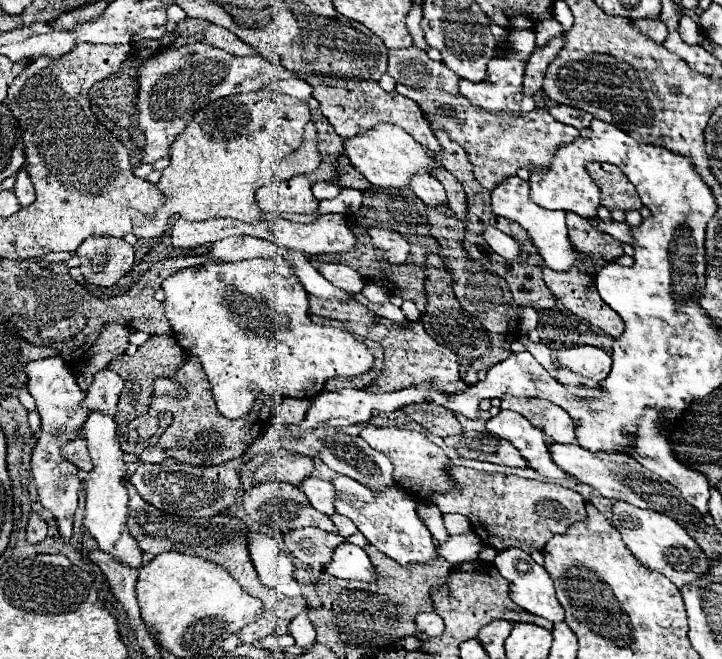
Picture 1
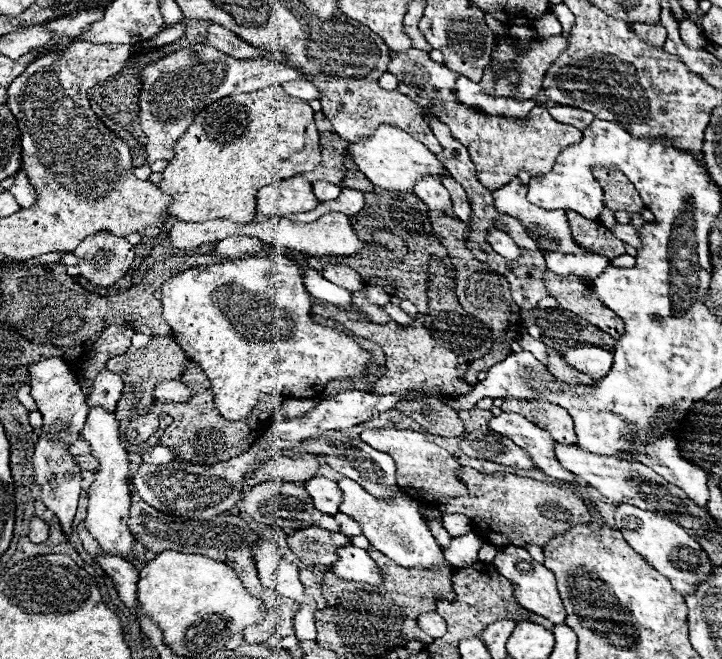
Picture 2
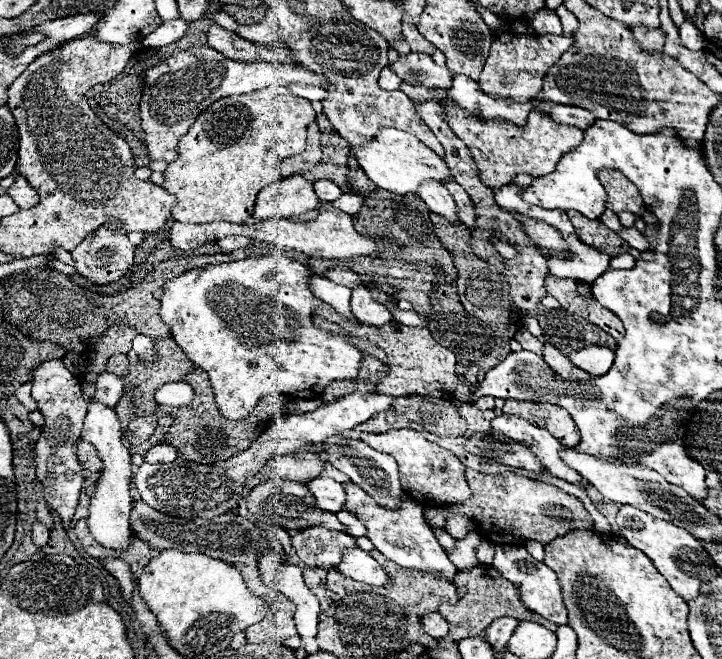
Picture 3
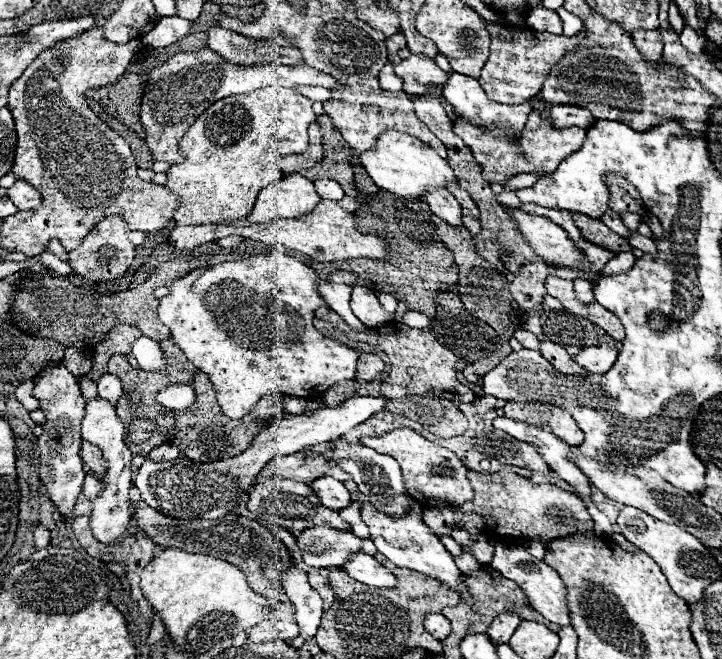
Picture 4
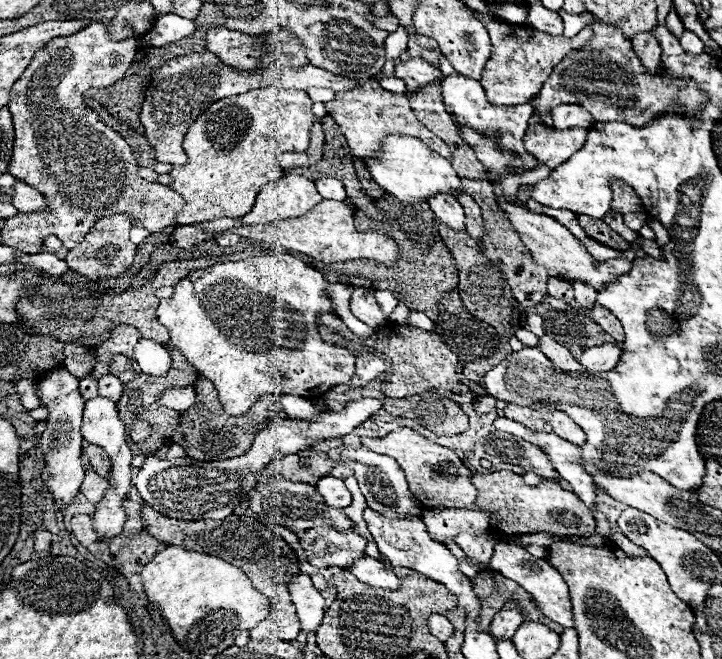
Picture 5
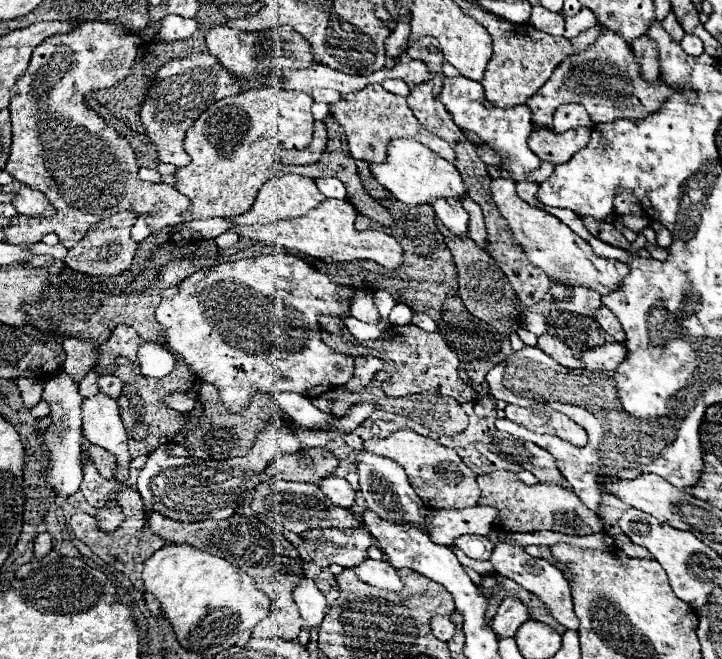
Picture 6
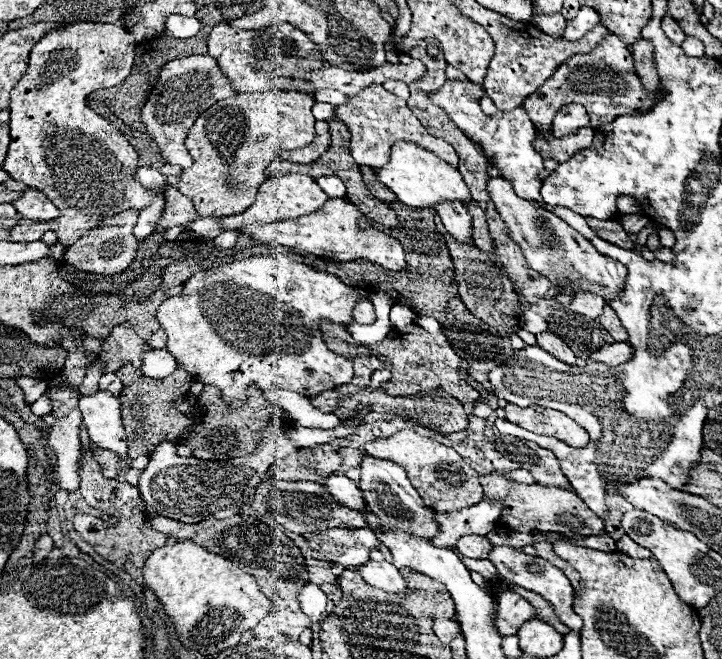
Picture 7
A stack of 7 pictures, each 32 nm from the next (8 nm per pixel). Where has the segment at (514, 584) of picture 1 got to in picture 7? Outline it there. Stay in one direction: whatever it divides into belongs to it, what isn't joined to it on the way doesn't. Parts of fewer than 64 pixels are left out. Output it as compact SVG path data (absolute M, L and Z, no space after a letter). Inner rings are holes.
M494 546L492 548L492 554L490 554L490 560L492 564L496 564L498 572L502 578L530 590L530 592L536 592L540 594L544 600L548 600L552 604L552 608L556 608L560 620L564 620L564 624L568 624L570 630L576 630L580 632L582 628L582 620L578 614L574 614L572 610L572 604L574 604L574 596L572 596L572 584L570 580L564 576L562 570L558 570L556 566L552 566L548 560L544 558L538 558L538 556L528 556L524 554L520 548L510 548L510 546Z

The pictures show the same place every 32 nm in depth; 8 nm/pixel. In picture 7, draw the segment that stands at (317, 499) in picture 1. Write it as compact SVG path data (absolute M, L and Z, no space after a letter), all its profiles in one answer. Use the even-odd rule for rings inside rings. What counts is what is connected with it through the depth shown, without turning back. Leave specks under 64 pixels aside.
M328 476L328 480L324 480L322 484L338 504L344 504L356 510L366 510L362 490L346 476Z

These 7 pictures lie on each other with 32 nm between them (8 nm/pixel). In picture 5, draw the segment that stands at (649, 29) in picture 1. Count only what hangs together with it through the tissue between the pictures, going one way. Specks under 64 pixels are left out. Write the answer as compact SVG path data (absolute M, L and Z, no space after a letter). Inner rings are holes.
M638 32L632 38L632 46L634 46L636 54L640 56L640 60L644 62L644 66L650 72L656 72L656 68L660 66L660 52L662 52L656 36L652 32Z

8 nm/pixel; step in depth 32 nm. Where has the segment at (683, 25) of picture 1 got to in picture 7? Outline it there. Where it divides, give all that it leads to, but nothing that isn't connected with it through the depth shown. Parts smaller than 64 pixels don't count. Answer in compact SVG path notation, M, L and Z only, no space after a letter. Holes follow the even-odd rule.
M686 36L680 46L690 56L704 56L704 44L700 40L696 40L694 36Z

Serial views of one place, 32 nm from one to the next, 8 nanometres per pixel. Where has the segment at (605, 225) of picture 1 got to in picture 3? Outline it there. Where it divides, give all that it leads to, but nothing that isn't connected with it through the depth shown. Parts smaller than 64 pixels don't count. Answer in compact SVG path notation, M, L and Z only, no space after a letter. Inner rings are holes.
M622 226L620 232L616 232L622 240L626 240L632 248L636 250L646 250L648 248L648 242L644 240L644 236L636 230L636 228L628 228L628 226Z

